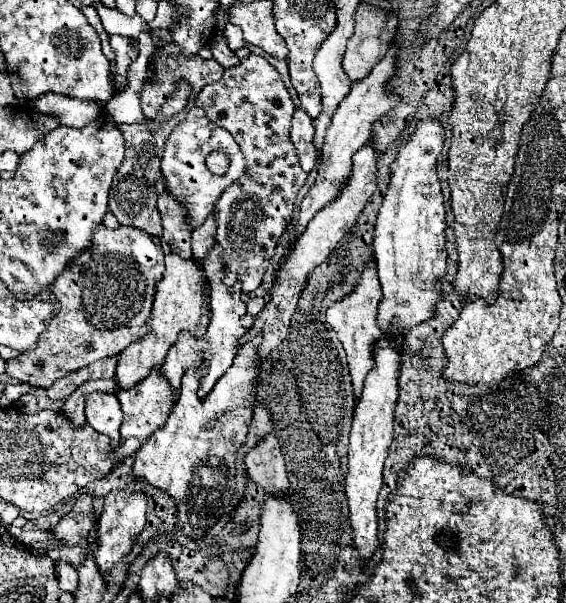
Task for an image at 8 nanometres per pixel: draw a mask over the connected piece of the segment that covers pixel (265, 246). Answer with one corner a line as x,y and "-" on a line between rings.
249,54
239,60
237,66
227,68
221,82
205,86
199,92
195,104
205,110
209,120
231,132
249,166
241,184
229,186
219,198
215,212
217,230
213,236
215,244
223,248
219,254
225,270
221,282
227,288
239,282
241,292
249,294
261,284
277,242
291,224
295,198
307,180
293,150
293,142
289,140
295,104
281,82
279,72
257,54

